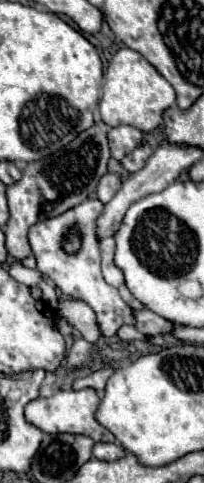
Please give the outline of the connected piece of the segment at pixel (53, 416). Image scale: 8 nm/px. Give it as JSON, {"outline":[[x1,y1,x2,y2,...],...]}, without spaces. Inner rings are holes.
{"outline":[[80,389,80,391,58,391,54,397,38,397,34,401,30,401,26,405,26,421,32,423,34,427,38,427,40,431,48,433,48,435,56,435,56,433,80,433,80,435,88,435,94,441,114,441,114,435,110,431,106,431,96,419,94,413,98,409,98,395,94,389]]}

